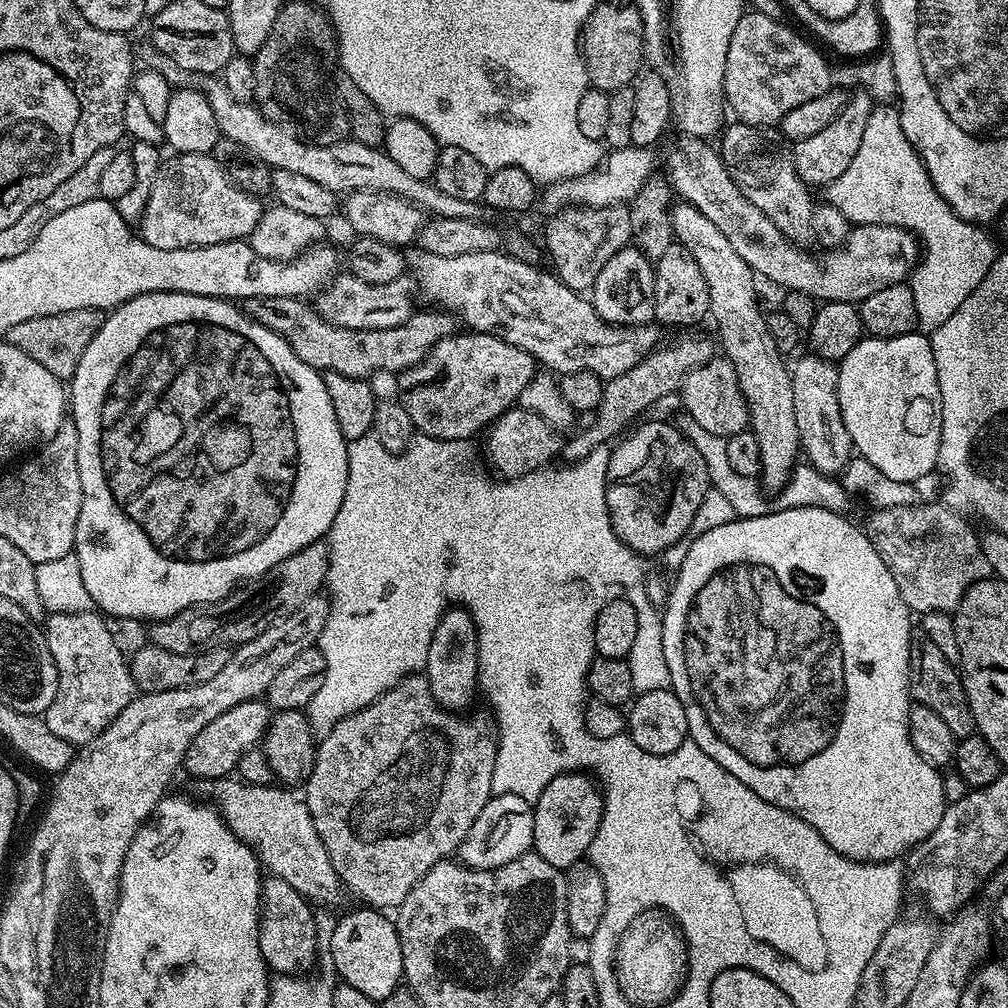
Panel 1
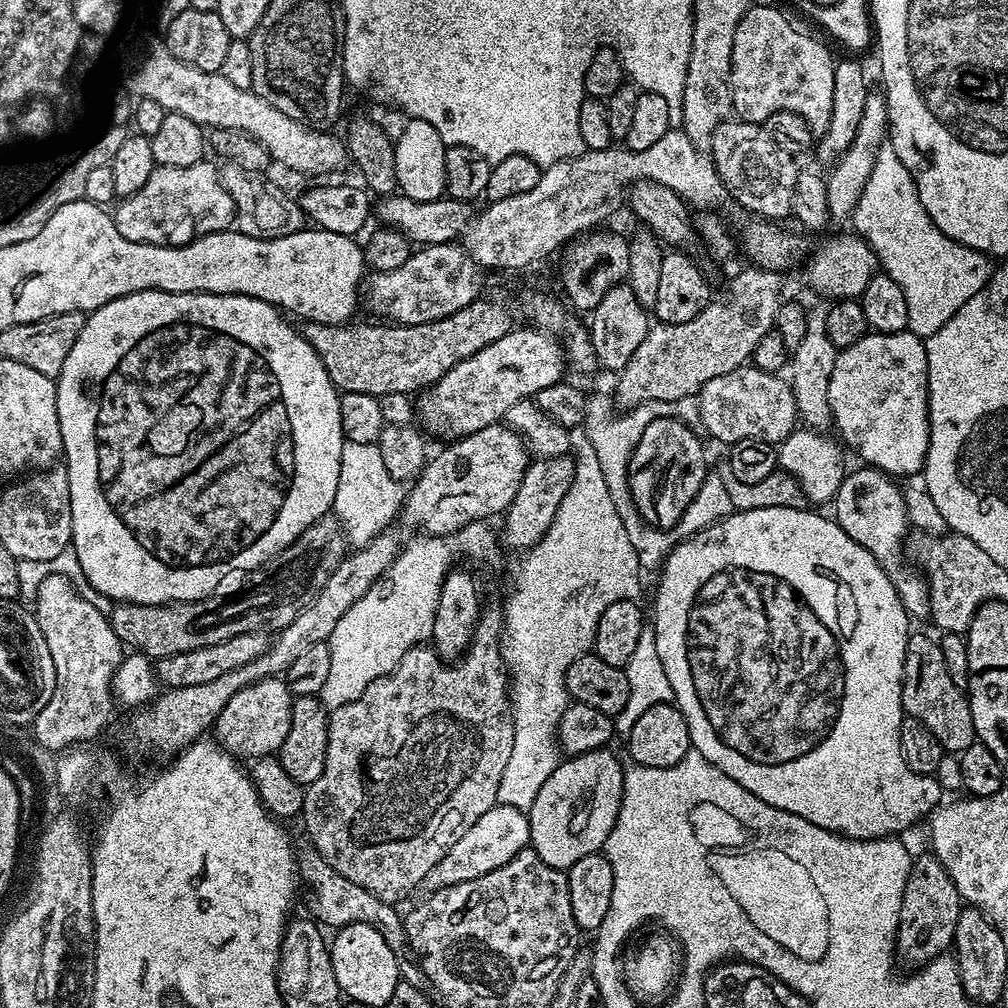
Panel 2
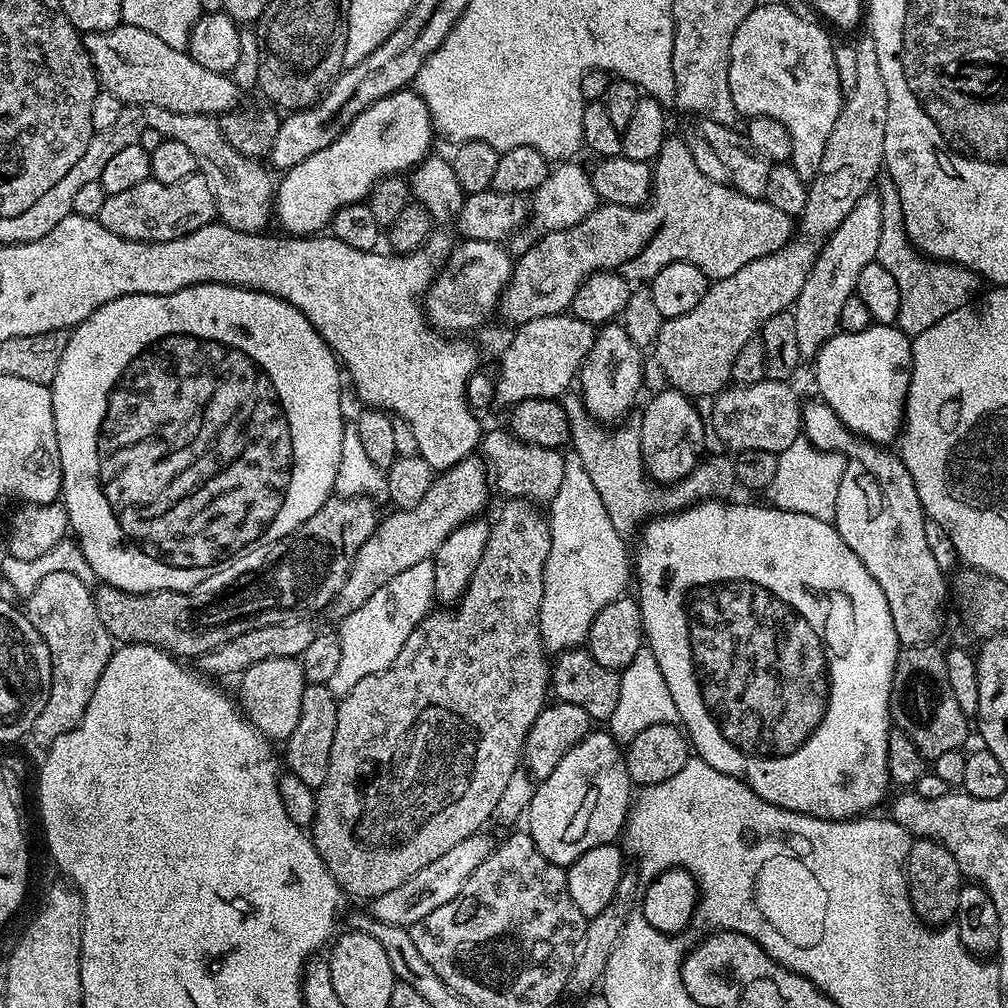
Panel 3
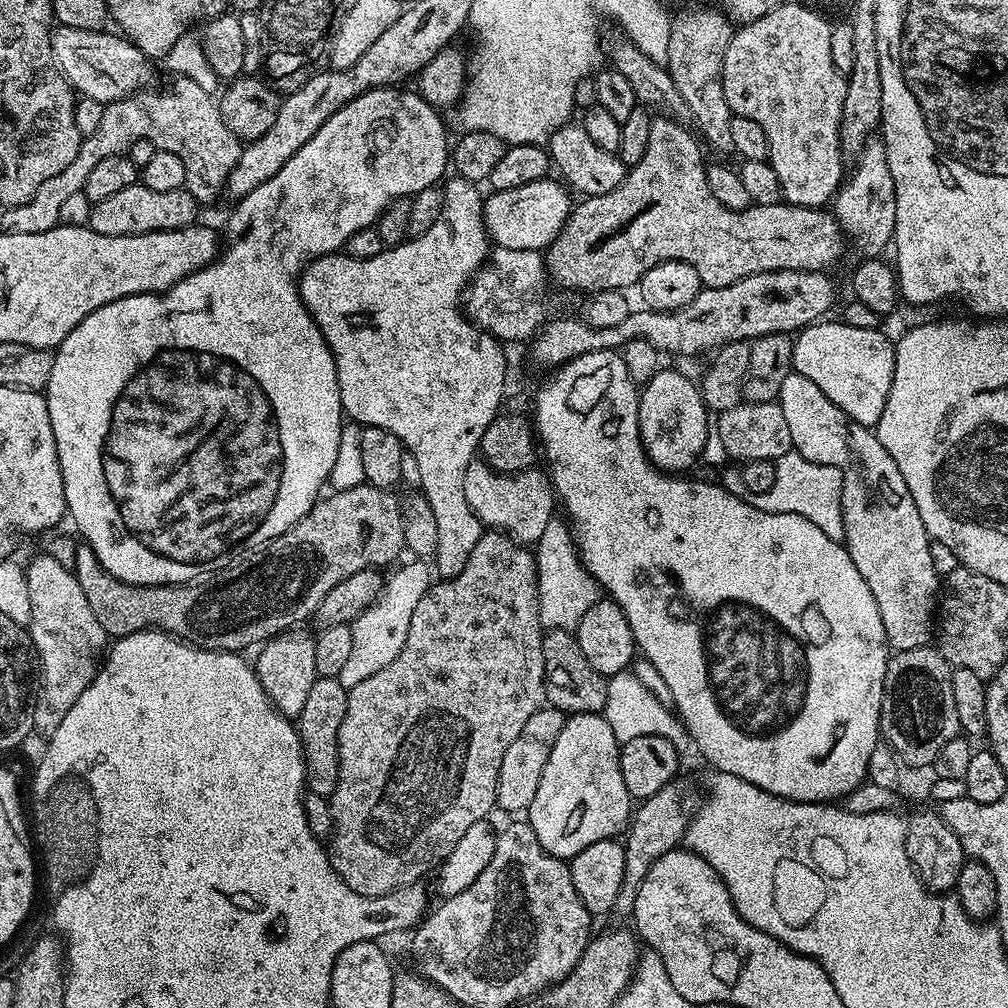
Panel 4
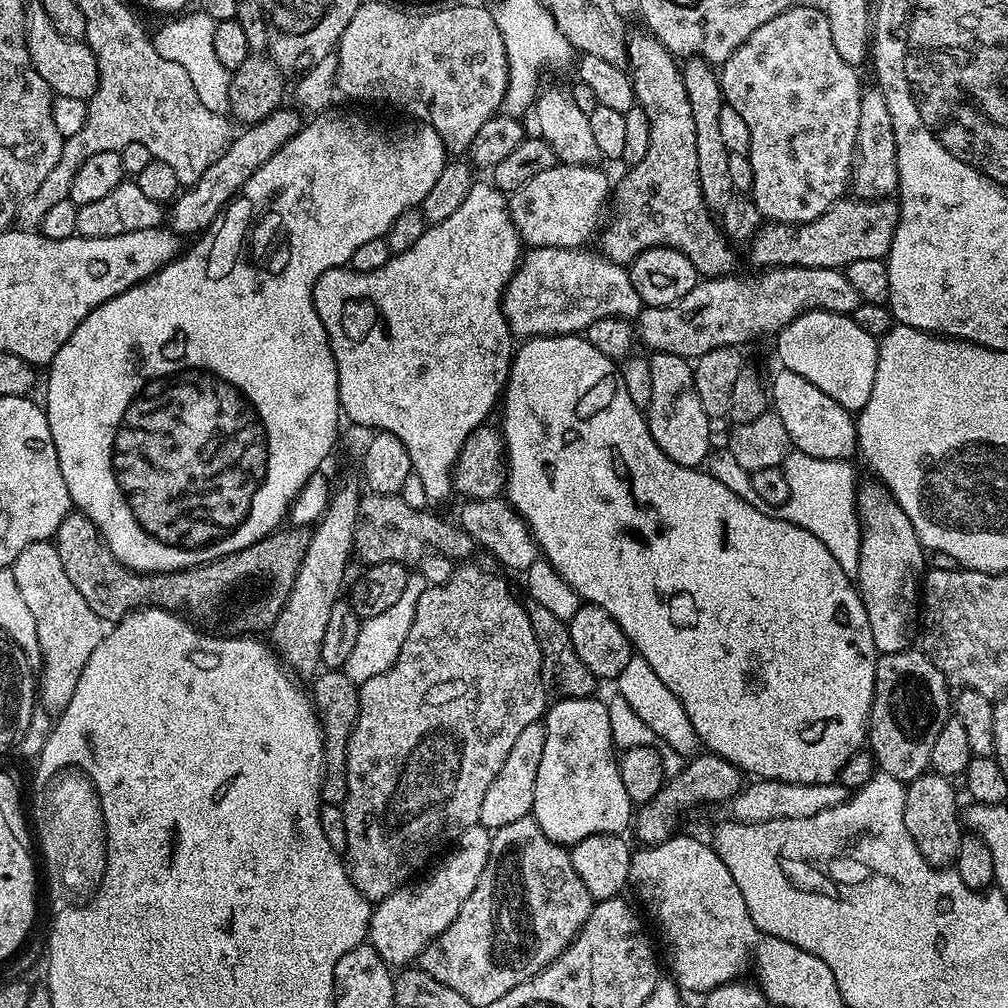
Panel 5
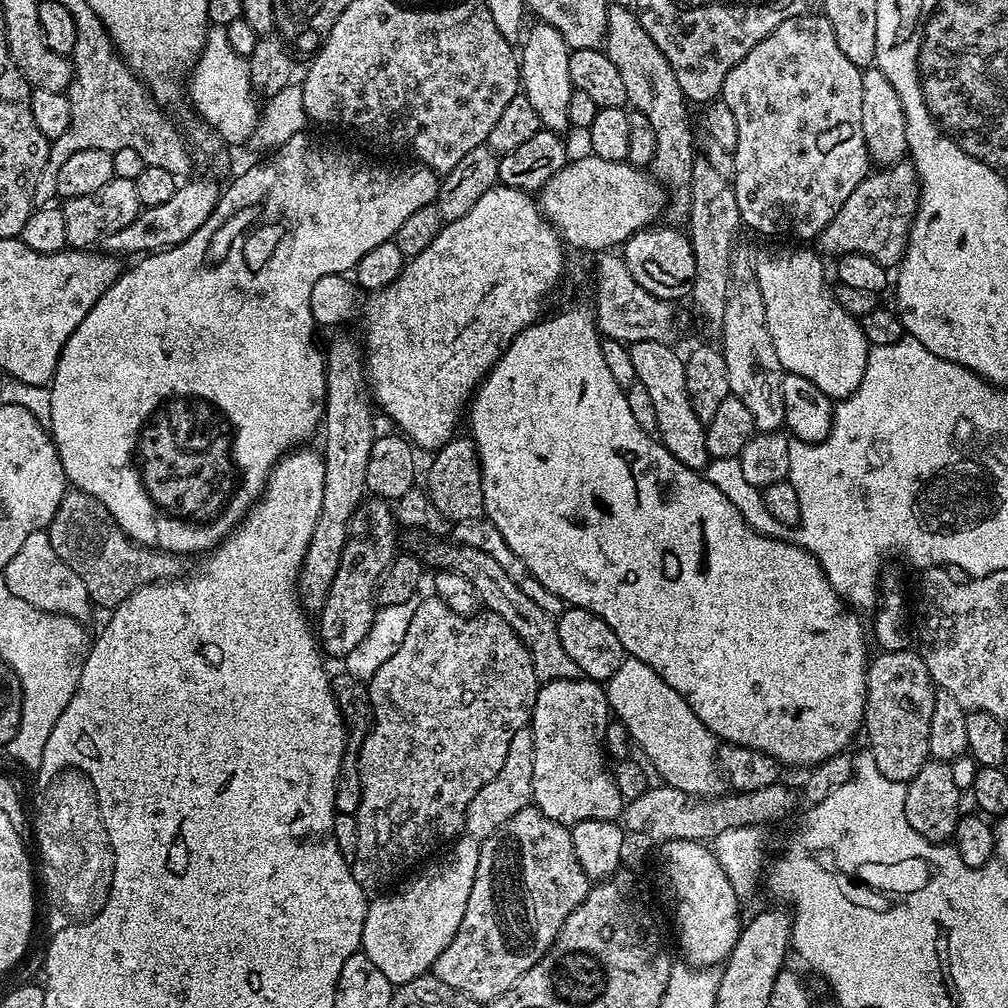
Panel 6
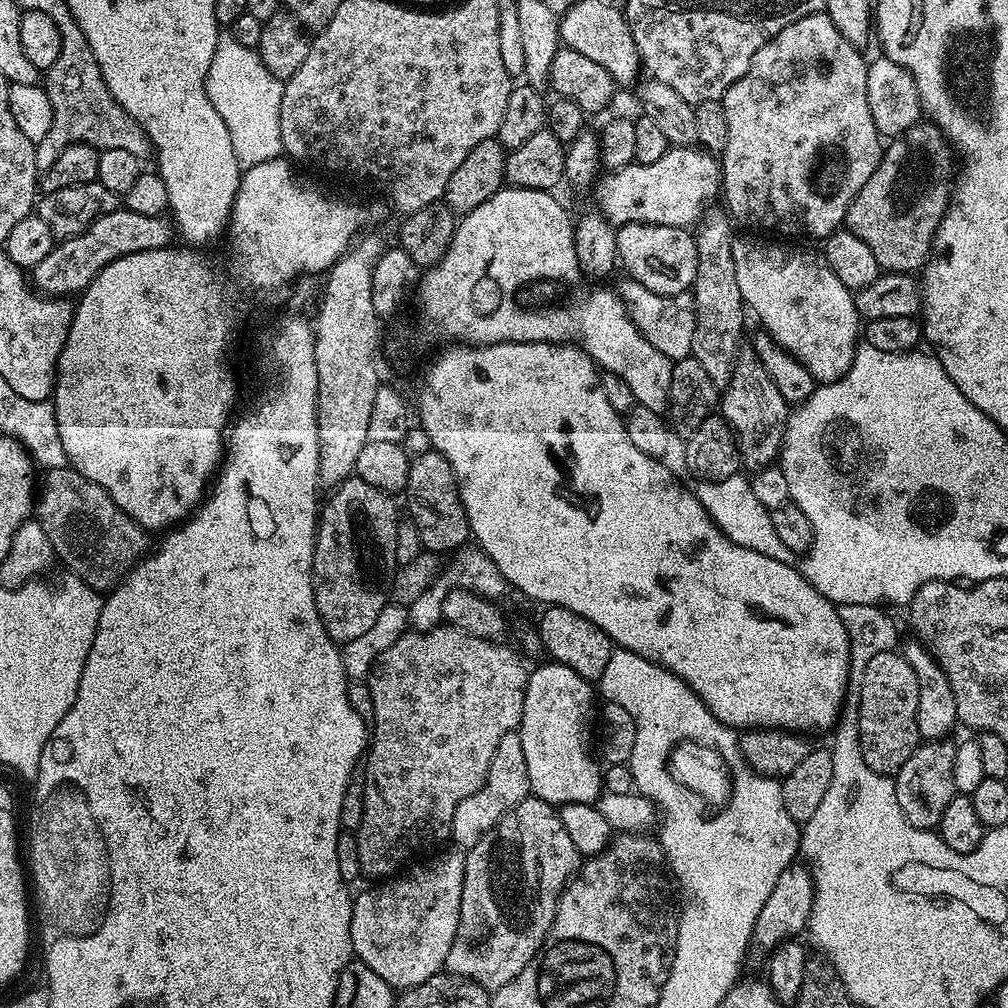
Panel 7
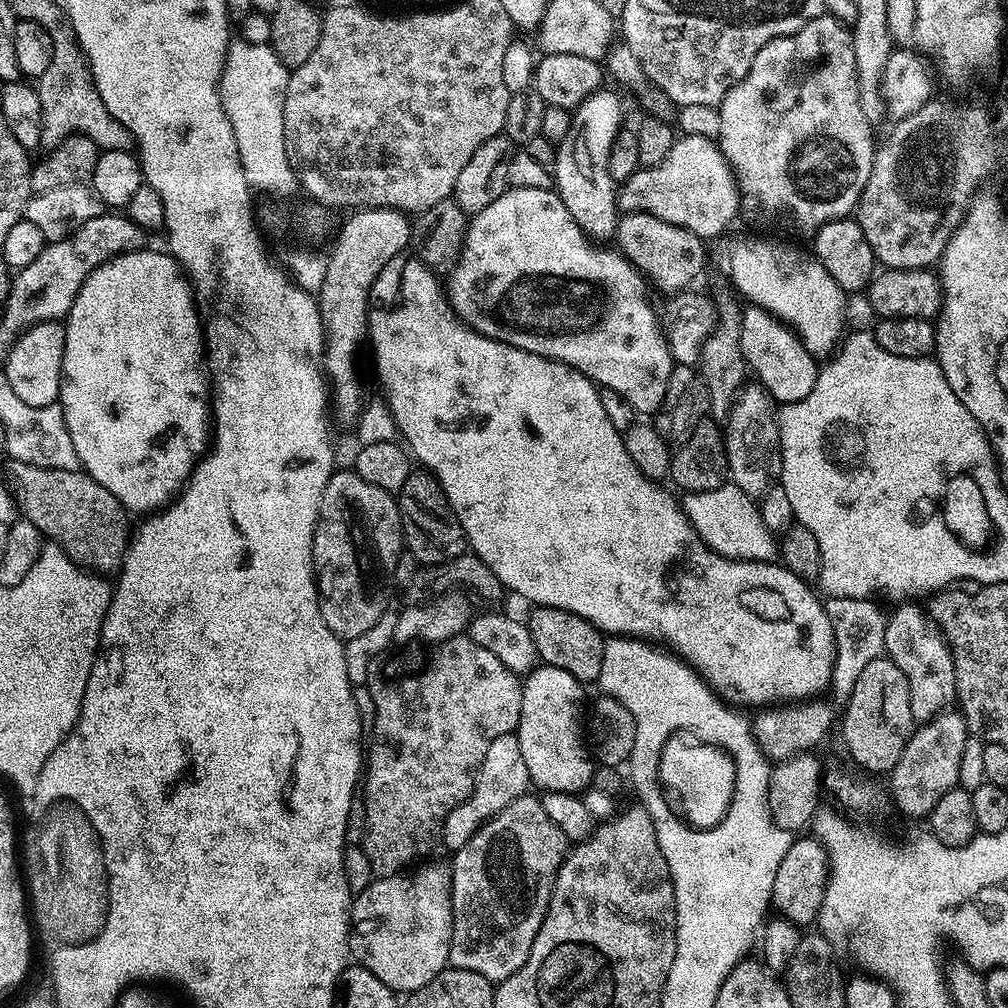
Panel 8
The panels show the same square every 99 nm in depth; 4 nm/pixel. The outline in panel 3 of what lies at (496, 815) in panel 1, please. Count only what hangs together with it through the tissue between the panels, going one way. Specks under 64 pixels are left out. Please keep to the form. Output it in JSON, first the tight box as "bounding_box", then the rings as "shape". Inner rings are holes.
{"bounding_box":[370,830,494,929],"shape":[[[481,830],[470,838],[462,838],[458,846],[453,846],[446,850],[446,854],[442,854],[442,858],[430,862],[426,870],[418,870],[418,874],[398,886],[398,890],[390,890],[390,894],[377,896],[370,904],[371,915],[390,926],[411,929],[413,924],[422,922],[426,914],[434,914],[438,906],[446,906],[446,902],[450,902],[450,898],[454,898],[458,890],[462,890],[466,878],[470,878],[470,874],[474,874],[474,870],[478,870],[478,866],[482,866],[482,862],[486,862],[486,858],[492,853],[494,840],[486,833],[487,831]]]}

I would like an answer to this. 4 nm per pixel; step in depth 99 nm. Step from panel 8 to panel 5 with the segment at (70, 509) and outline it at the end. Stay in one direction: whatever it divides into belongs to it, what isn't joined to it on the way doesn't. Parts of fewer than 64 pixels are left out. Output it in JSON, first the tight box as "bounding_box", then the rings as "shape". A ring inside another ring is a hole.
{"bounding_box":[54,510,308,636],"shape":[[[79,510],[69,511],[62,526],[58,526],[54,543],[70,582],[74,582],[78,594],[86,598],[90,610],[94,610],[94,614],[105,622],[121,620],[123,616],[139,612],[141,608],[165,608],[168,612],[187,614],[209,633],[247,636],[267,633],[272,623],[280,617],[288,600],[288,591],[308,549],[307,531],[284,531],[277,530],[246,550],[223,556],[221,560],[177,572],[132,571],[114,558],[100,537],[99,528]]]}

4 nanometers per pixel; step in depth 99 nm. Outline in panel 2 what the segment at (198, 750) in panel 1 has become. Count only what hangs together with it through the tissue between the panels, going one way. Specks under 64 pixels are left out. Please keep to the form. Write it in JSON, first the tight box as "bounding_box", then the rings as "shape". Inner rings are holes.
{"bounding_box":[214,676,293,762],"shape":[[[268,676],[265,680],[238,690],[238,694],[234,694],[230,702],[222,706],[222,714],[218,714],[214,725],[216,743],[244,762],[258,756],[279,753],[282,742],[286,742],[286,733],[290,730],[293,699],[287,679],[280,676]]]}

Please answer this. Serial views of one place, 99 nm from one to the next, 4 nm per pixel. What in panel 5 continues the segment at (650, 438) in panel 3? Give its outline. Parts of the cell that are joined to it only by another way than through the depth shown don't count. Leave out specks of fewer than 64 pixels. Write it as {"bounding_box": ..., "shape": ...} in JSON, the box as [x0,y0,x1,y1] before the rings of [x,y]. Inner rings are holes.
{"bounding_box":[646,352,713,468],"shape":[[[652,352],[648,356],[648,365],[651,397],[646,416],[654,442],[658,442],[660,449],[674,462],[687,468],[700,468],[707,461],[713,447],[713,425],[706,410],[702,410],[702,402],[698,402],[698,390],[692,377],[692,364],[683,356]]]}

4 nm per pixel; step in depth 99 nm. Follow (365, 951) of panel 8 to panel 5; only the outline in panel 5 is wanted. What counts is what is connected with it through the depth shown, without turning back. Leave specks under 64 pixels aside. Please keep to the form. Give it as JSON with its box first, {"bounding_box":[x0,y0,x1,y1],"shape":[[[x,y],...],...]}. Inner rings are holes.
{"bounding_box":[366,823,492,965],"shape":[[[480,823],[470,826],[470,830],[462,833],[451,845],[447,853],[449,856],[433,872],[425,871],[411,885],[412,893],[408,893],[407,887],[399,888],[373,907],[366,940],[384,959],[385,964],[411,965],[424,947],[438,938],[438,934],[442,934],[442,930],[446,930],[446,926],[450,926],[454,918],[458,918],[462,902],[466,902],[466,898],[474,894],[478,878],[482,878],[482,870],[486,870],[486,858],[490,858],[491,845],[492,832],[489,829],[483,828]]]}

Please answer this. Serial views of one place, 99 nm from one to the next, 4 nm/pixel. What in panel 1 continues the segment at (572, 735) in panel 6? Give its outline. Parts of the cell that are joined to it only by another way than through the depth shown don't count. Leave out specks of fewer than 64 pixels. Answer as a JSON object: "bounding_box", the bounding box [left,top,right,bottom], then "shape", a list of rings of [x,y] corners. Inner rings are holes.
{"bounding_box":[532,772,604,868],"shape":[[[567,772],[550,782],[546,790],[534,801],[534,838],[532,848],[546,858],[550,866],[569,868],[574,862],[585,859],[594,834],[604,813],[604,793],[593,777],[582,772]]]}

